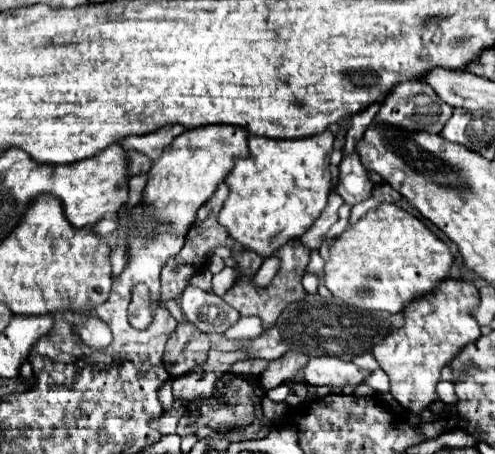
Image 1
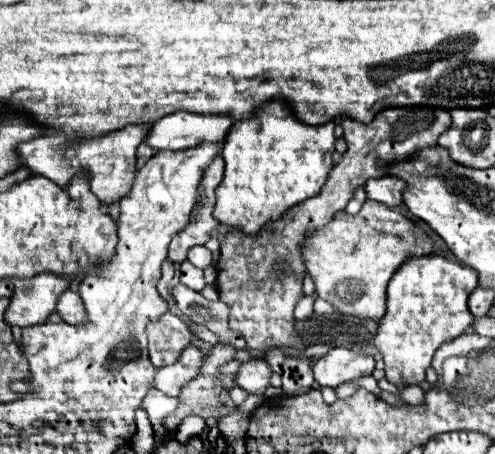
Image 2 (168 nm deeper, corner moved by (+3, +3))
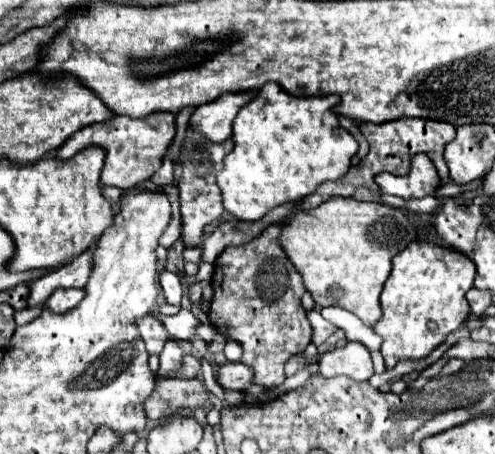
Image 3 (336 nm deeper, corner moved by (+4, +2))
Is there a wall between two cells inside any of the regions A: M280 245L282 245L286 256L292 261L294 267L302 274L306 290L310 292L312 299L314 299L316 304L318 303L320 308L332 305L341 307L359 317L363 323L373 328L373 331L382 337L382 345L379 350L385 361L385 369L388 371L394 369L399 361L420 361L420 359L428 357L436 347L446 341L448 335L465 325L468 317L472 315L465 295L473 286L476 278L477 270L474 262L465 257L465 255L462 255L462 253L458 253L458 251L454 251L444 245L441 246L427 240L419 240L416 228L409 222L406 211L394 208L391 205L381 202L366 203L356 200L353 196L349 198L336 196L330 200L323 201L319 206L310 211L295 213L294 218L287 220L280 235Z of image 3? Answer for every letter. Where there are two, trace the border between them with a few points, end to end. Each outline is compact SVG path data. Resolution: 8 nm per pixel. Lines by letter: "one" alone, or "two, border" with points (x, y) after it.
A: two, border (418, 240), (410, 242), (391, 259), (390, 272), (378, 297), (381, 317), (373, 327)

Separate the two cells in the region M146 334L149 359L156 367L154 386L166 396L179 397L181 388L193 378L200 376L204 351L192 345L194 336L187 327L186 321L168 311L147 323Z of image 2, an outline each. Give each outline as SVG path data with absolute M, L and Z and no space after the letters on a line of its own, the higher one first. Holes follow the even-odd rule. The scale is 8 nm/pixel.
M168 311L147 323L146 334L149 359L156 368L174 364L194 339L186 321Z
M190 345L181 352L170 366L156 368L154 386L169 397L179 397L181 388L193 378L200 376L204 351Z

